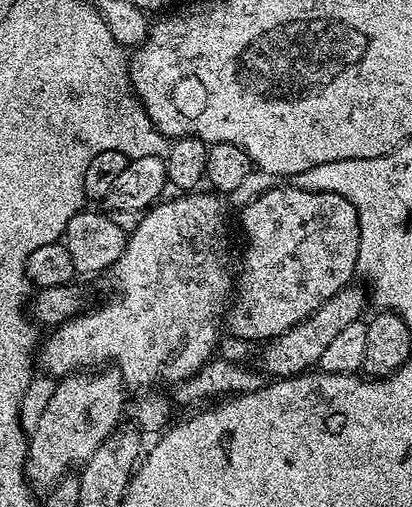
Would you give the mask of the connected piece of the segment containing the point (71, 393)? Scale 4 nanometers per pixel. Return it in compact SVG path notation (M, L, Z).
M99 368L94 372L76 372L60 377L55 383L55 391L45 407L45 412L38 421L37 428L27 439L27 481L32 487L51 488L76 468L81 468L101 448L101 444L110 436L115 427L120 425L121 416L125 414L125 387L123 377L114 368Z

